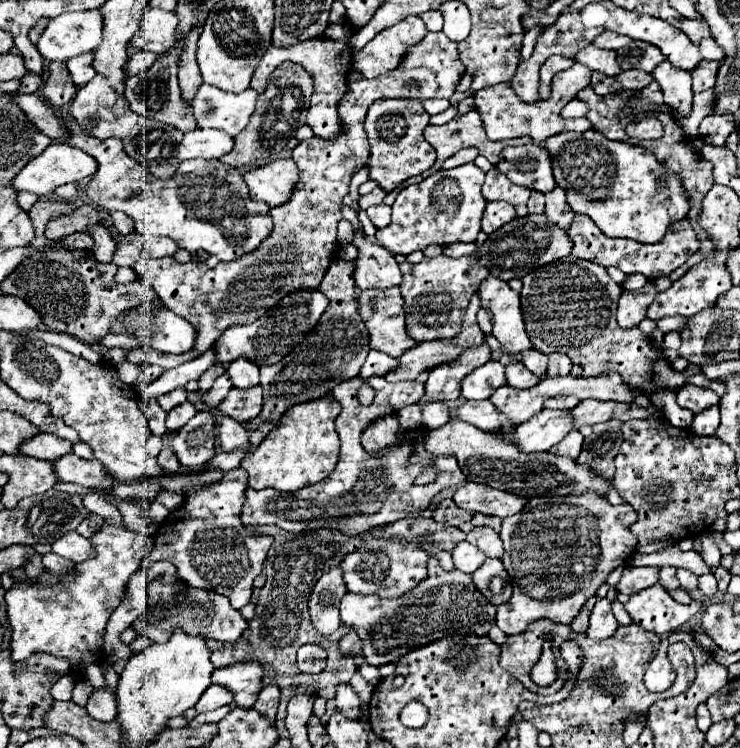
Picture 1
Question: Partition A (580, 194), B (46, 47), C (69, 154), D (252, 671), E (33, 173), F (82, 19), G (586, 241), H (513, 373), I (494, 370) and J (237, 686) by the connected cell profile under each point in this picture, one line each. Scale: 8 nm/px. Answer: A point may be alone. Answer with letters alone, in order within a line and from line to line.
A
B F
C E
D J
G
H
I

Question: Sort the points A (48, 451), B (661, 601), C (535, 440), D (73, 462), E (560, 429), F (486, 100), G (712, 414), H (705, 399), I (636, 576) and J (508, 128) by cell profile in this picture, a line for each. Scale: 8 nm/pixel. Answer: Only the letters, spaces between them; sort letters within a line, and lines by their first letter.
A
B
C E
D
F J
G
H
I

